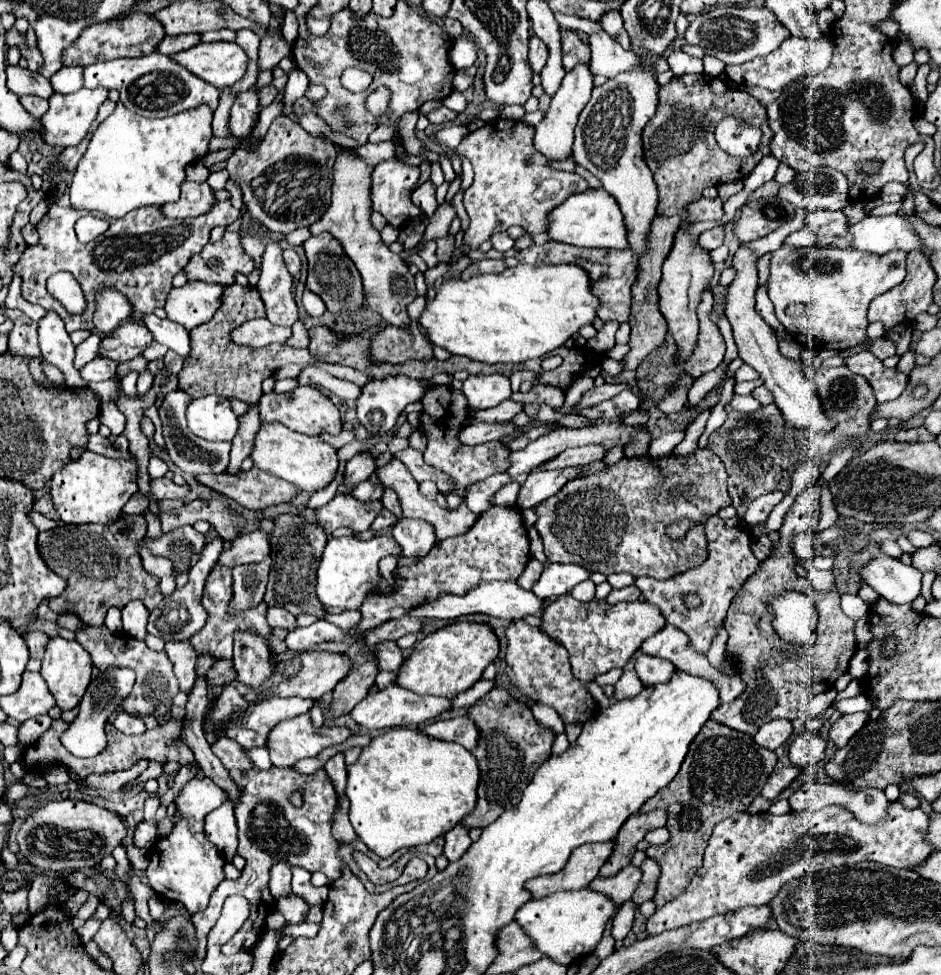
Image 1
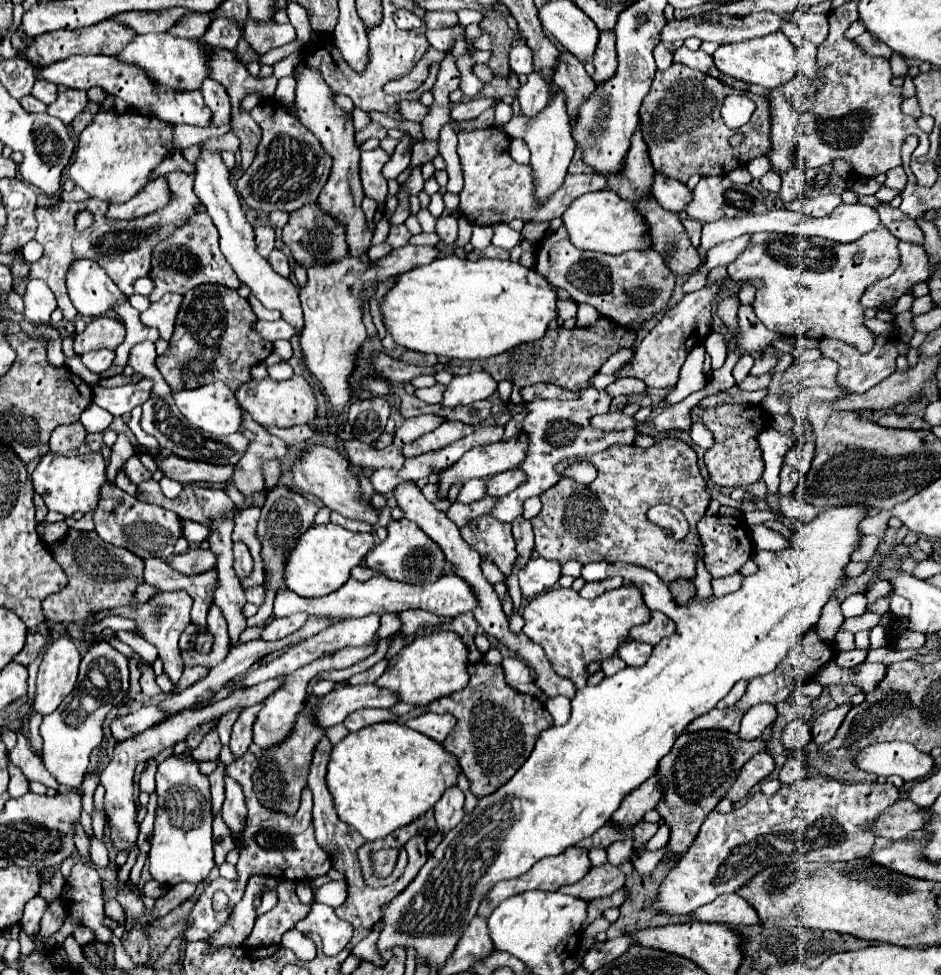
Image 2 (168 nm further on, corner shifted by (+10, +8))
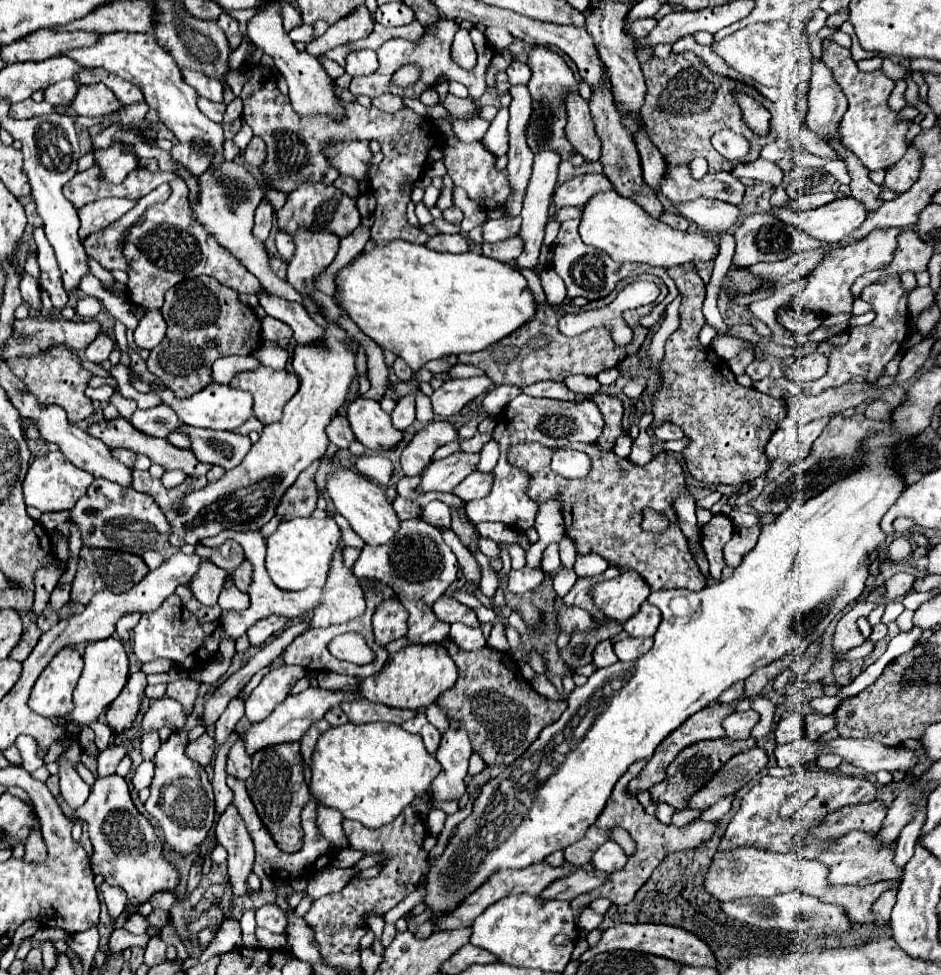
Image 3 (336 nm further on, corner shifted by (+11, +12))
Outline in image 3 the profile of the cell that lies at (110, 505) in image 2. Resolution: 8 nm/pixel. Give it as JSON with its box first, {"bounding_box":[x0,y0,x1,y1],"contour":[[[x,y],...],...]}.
{"bounding_box":[71,478,169,556],"contour":[[[105,478],[93,480],[87,494],[71,510],[71,520],[81,526],[83,544],[89,548],[113,548],[141,556],[145,550],[163,550],[169,546],[169,522],[155,500],[149,494],[113,484]]]}

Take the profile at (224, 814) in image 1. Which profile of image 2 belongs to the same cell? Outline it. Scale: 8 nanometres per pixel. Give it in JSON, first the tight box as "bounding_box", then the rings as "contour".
{"bounding_box":[210,758,224,814],"contour":[[[218,758],[216,760],[216,770],[210,774],[210,784],[212,784],[212,804],[214,804],[214,814],[222,808],[224,802],[224,762]]]}

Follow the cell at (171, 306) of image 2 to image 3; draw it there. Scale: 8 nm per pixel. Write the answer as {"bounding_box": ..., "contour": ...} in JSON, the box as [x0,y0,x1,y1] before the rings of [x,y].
{"bounding_box":[133,310,167,348],"contour":[[[149,310],[143,320],[139,322],[137,330],[133,332],[135,336],[135,344],[139,348],[155,348],[163,338],[165,338],[165,330],[167,330],[167,324],[161,316],[161,310]]]}

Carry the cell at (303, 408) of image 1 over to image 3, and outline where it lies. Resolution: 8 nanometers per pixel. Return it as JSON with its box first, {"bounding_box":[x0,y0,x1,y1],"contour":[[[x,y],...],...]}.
{"bounding_box":[229,366,299,424],"contour":[[[265,366],[251,372],[241,372],[229,384],[253,394],[253,414],[263,424],[281,420],[283,406],[291,400],[293,394],[297,394],[299,388],[299,380],[293,372],[275,372]]]}

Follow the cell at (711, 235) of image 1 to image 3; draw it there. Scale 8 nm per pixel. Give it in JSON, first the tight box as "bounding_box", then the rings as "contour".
{"bounding_box":[661,212,689,230],"contour":[[[665,212],[665,214],[661,216],[661,220],[663,220],[665,224],[669,224],[669,226],[677,228],[677,230],[687,230],[687,228],[689,228],[689,220],[685,220],[685,216],[681,216],[681,214],[677,214],[677,212]]]}

